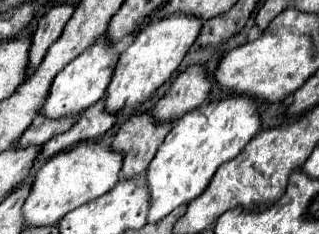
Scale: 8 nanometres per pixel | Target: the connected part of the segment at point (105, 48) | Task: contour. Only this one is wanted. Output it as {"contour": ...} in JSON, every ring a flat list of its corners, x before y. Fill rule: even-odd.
{"contour":[[104,35,96,37,96,41,90,47,86,47,74,61,70,61,70,65,66,65,56,75,56,79,50,87,50,95,48,95,40,113,50,117,50,119,80,115,90,105,94,105,96,101,102,99,102,95,106,93,106,87,112,79,116,63,118,63,118,53,114,49,114,43,110,43]]}

